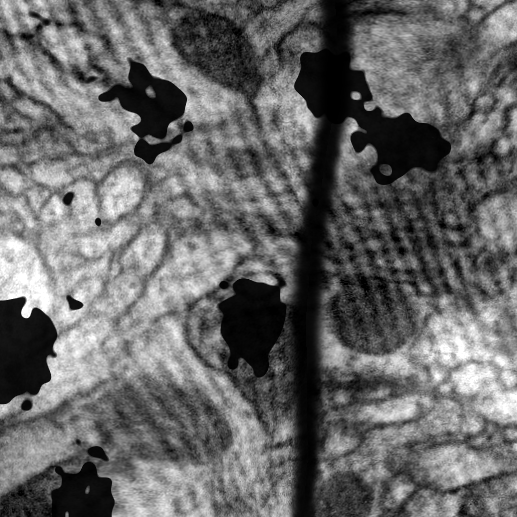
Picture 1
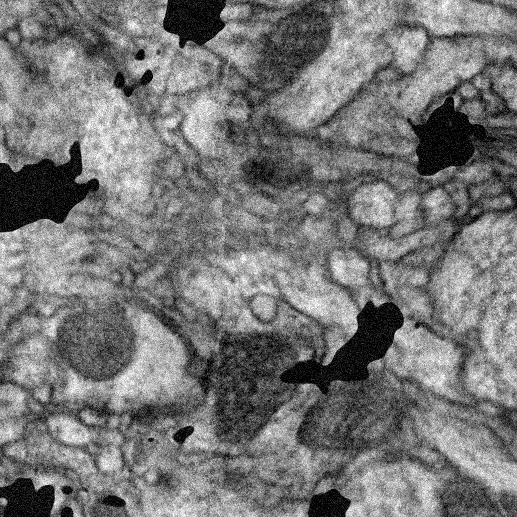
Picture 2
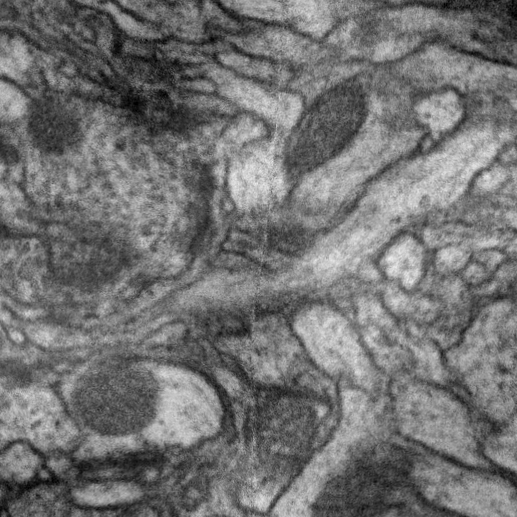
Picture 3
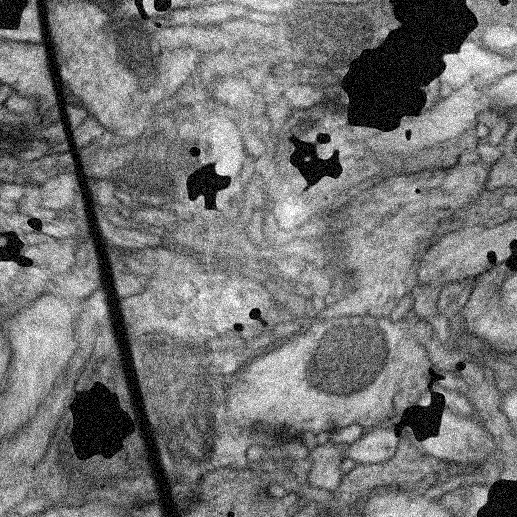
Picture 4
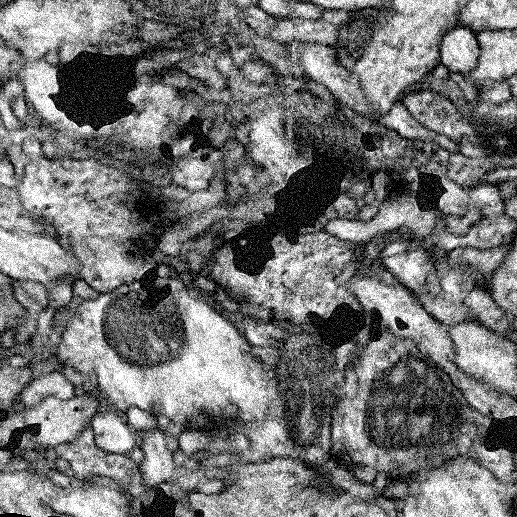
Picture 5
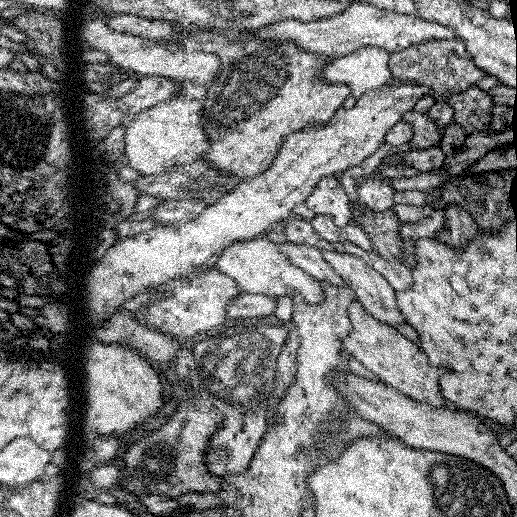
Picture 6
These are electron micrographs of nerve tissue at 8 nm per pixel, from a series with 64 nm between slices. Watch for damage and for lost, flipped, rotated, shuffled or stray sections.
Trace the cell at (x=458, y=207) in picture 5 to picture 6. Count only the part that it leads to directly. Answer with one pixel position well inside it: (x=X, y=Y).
(x=328, y=200)

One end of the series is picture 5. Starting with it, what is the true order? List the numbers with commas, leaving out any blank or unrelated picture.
5, 4, 2, 1, 3, 6

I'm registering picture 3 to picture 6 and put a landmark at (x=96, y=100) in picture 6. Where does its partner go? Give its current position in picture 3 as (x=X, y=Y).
(x=205, y=128)

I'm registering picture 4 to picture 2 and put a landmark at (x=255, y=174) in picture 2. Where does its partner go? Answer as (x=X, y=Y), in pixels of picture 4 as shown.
(x=172, y=192)

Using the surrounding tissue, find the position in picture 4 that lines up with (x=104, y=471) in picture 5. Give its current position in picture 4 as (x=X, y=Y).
(x=384, y=481)

